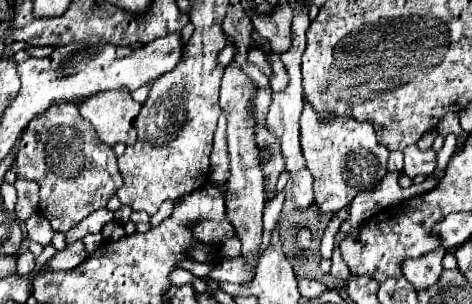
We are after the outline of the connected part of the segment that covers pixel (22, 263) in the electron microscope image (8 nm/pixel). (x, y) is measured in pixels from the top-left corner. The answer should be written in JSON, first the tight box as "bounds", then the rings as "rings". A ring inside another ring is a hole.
{"bounds":[17,252,35,276],"rings":[[[23,252],[21,256],[17,256],[17,274],[25,276],[31,272],[31,268],[35,266],[35,258],[31,252]]]}

